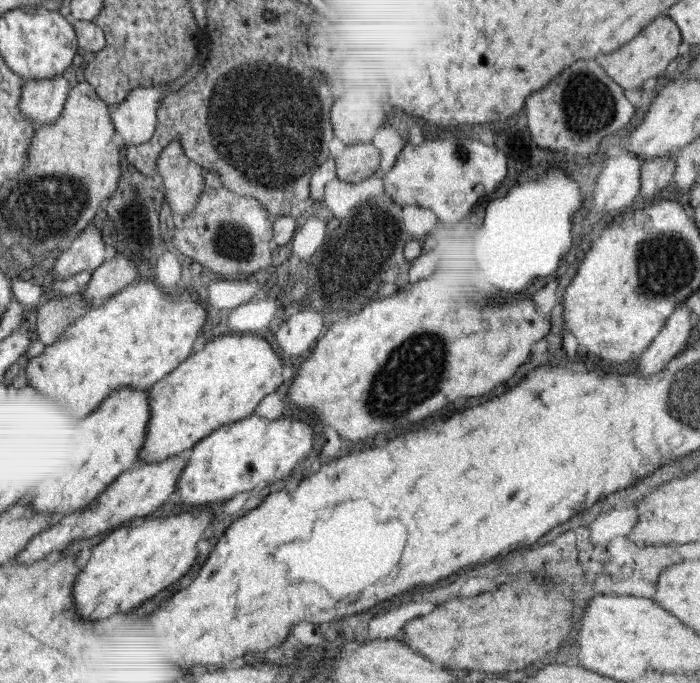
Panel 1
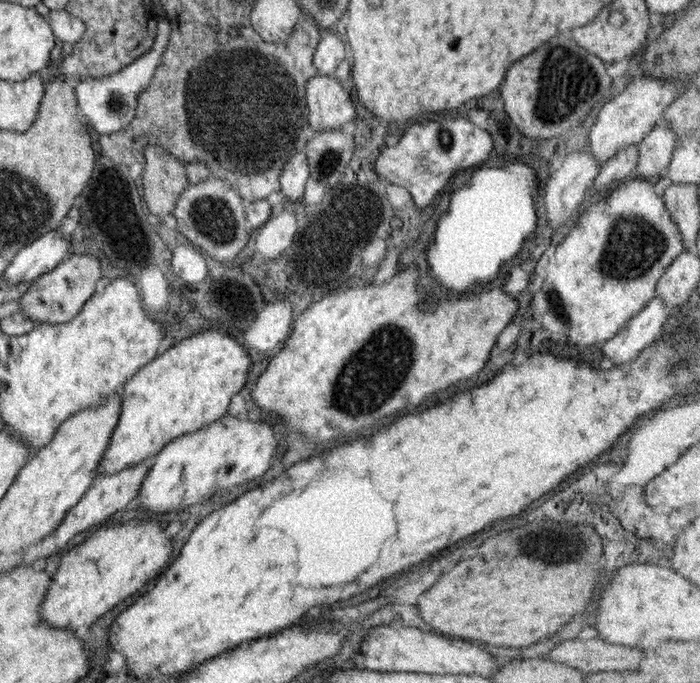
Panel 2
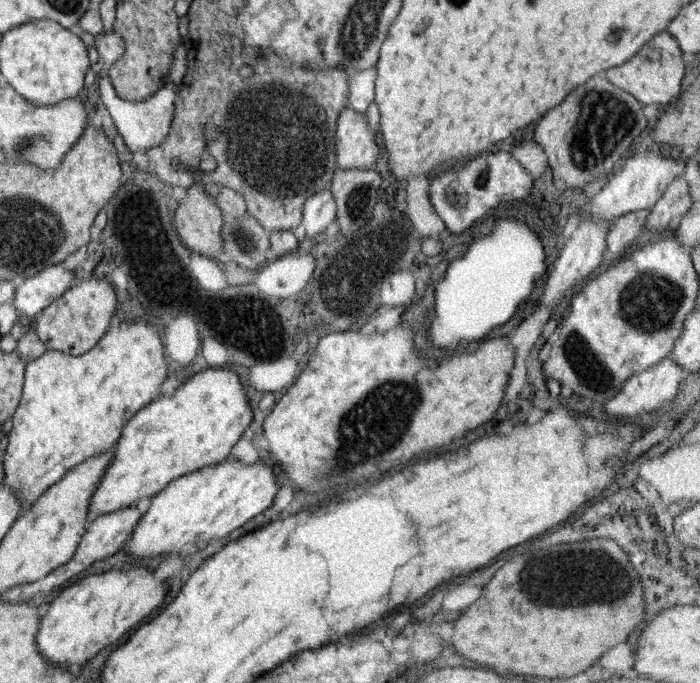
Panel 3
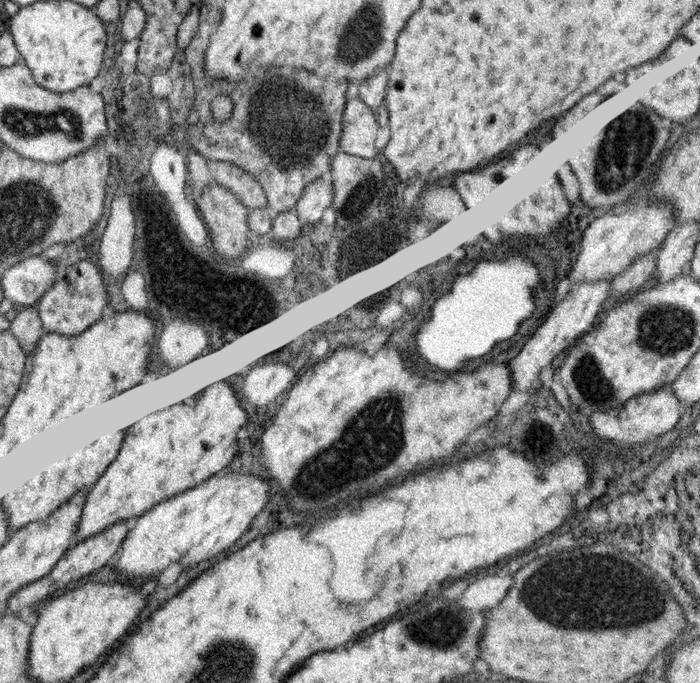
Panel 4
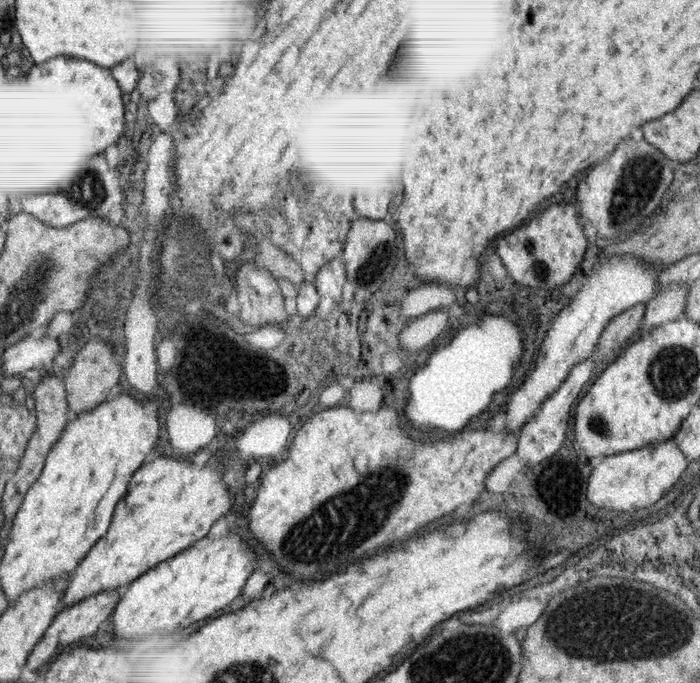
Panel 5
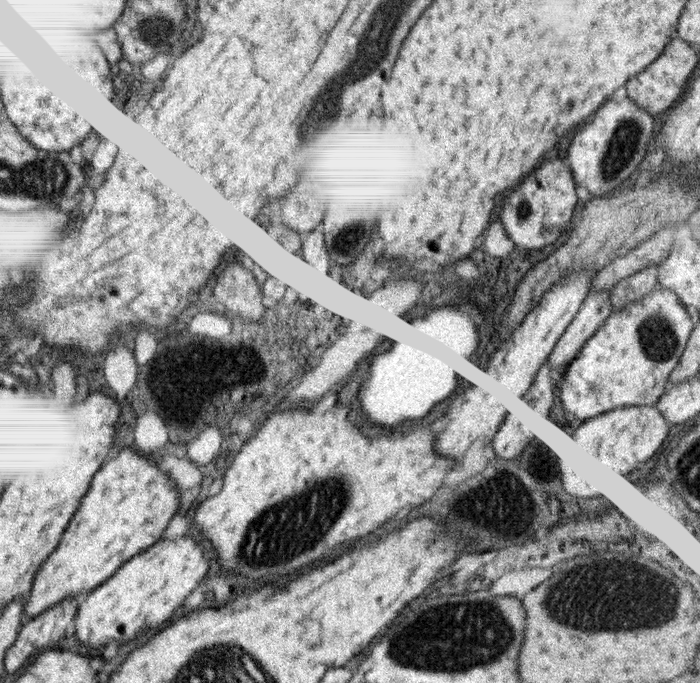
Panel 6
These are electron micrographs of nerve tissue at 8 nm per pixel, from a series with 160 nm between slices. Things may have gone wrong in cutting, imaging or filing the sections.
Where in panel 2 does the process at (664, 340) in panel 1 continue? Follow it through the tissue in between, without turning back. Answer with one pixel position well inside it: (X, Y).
(644, 330)

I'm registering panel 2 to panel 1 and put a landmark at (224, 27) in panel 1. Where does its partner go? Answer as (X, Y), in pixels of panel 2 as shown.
(192, 8)

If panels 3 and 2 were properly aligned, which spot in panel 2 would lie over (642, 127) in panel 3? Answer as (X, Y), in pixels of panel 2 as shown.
(613, 93)

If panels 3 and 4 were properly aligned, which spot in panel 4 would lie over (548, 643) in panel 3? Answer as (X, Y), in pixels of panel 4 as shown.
(554, 654)

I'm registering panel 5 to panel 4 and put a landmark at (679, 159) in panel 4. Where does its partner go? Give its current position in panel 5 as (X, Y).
(684, 188)

